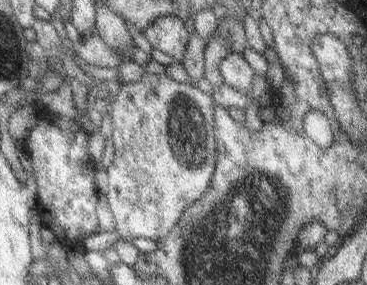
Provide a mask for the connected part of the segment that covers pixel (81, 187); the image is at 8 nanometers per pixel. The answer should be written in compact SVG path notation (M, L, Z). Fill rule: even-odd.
M55 117L52 119L52 124L49 127L48 125L48 121L45 120L38 128L34 128L23 141L24 147L31 157L32 175L37 179L39 187L39 193L35 198L35 208L42 217L42 225L47 227L65 248L81 246L83 239L98 233L96 207L100 197L95 180L93 180L95 163L89 159L90 156L87 153L89 133L75 119L69 121L62 117Z

